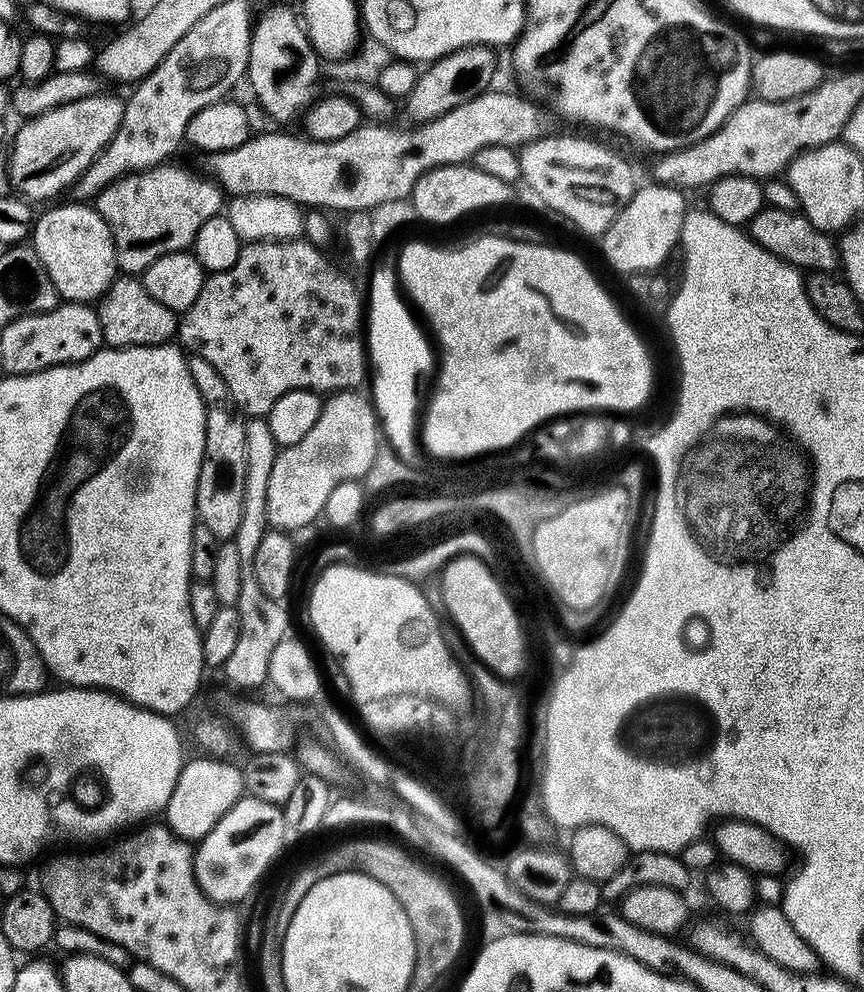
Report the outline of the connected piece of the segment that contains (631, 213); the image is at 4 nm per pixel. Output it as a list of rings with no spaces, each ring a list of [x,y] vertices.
[[[648,182],[648,185],[637,187],[623,210],[614,218],[602,239],[599,241],[608,264],[616,272],[627,274],[647,274],[663,269],[668,255],[677,251],[680,244],[680,231],[684,225],[686,207],[684,208],[685,193],[678,188],[665,184]]]

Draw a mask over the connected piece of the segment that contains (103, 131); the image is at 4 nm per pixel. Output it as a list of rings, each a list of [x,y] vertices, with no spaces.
[[[97,94],[90,98],[82,98],[78,102],[70,102],[66,106],[58,106],[41,116],[33,116],[20,128],[20,133],[11,141],[12,160],[8,164],[8,178],[11,187],[24,200],[37,202],[36,200],[52,200],[60,196],[64,191],[71,189],[80,179],[85,170],[98,158],[105,146],[114,138],[118,126],[122,122],[124,113],[124,100],[116,96],[104,96]]]

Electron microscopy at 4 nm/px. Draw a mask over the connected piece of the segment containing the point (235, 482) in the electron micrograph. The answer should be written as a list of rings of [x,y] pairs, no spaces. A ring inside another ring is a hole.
[[[192,354],[188,356],[188,369],[194,378],[194,386],[198,386],[198,390],[204,399],[204,409],[206,410],[206,446],[204,447],[204,461],[202,462],[202,470],[198,474],[198,486],[196,487],[196,514],[199,523],[206,529],[210,530],[210,534],[216,536],[217,541],[231,541],[236,535],[238,526],[242,526],[242,510],[244,509],[244,499],[246,498],[246,466],[248,459],[246,458],[246,430],[244,429],[245,421],[242,419],[241,413],[235,404],[232,403],[228,395],[228,387],[226,382],[222,382],[222,374],[218,374],[218,370],[214,370],[214,366],[210,366],[210,362],[206,362],[206,358]]]

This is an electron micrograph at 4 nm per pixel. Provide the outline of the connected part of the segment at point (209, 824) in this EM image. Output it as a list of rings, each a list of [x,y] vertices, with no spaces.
[[[224,758],[189,759],[178,774],[178,782],[174,782],[174,790],[170,794],[170,802],[162,816],[166,827],[182,840],[199,842],[220,821],[222,814],[230,810],[245,794],[244,773],[239,767],[227,764]]]

